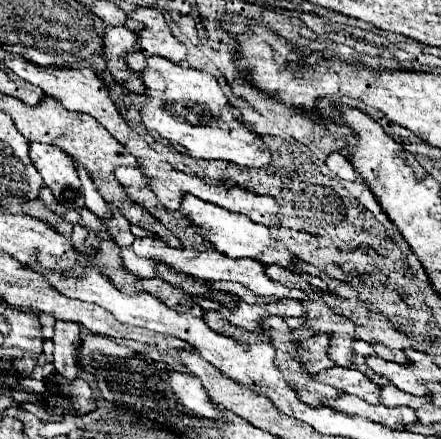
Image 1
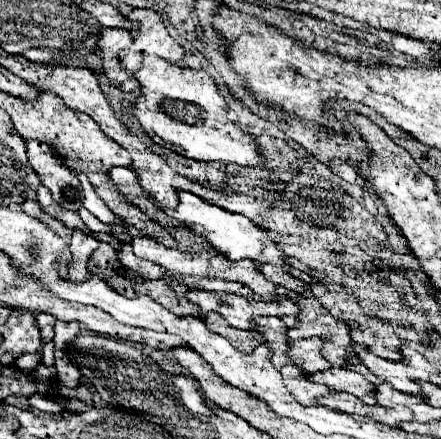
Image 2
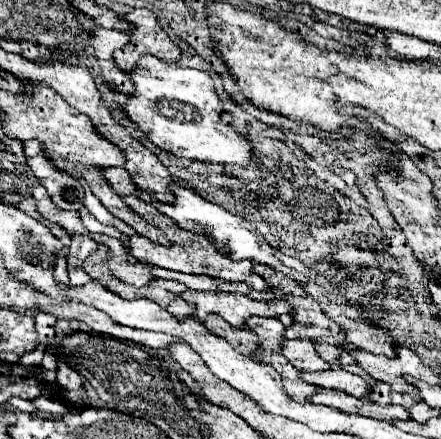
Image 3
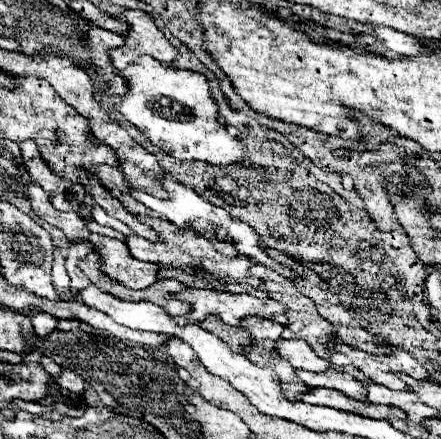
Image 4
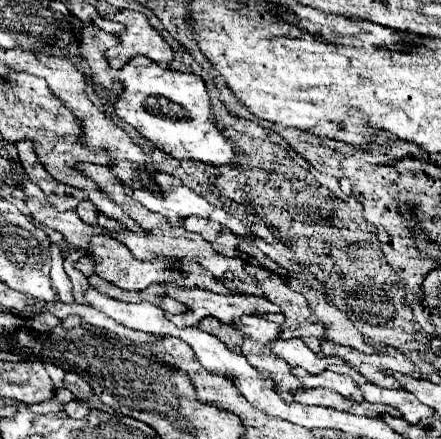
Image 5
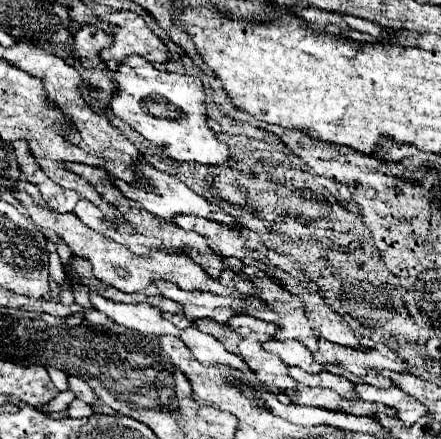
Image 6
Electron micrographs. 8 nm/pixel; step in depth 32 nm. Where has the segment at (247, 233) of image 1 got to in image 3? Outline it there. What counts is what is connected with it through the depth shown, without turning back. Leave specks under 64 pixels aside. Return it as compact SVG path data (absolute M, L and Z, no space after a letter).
M172 182L172 184L168 186L168 190L170 190L172 196L174 196L174 200L172 200L170 204L162 204L162 202L158 202L156 198L152 198L152 196L146 194L146 192L138 192L138 198L142 198L142 200L148 202L148 204L152 204L160 214L172 218L180 228L192 230L192 232L196 232L196 234L208 234L208 236L212 236L214 242L226 244L226 246L230 248L230 258L232 258L232 260L248 258L248 260L252 260L252 262L266 264L266 266L270 266L270 268L274 268L274 270L280 270L280 272L284 270L284 266L282 266L282 264L276 260L276 256L274 256L276 250L274 250L270 244L266 244L264 236L262 236L260 232L256 232L254 226L252 226L246 218L226 212L222 206L204 200L204 198L198 196L194 190L184 188L184 186L176 184L176 182Z

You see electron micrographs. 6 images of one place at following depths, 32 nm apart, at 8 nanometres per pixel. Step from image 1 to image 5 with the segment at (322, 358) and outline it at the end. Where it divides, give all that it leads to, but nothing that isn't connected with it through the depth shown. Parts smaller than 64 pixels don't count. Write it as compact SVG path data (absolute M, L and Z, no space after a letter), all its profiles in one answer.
M298 338L292 340L272 340L272 344L268 344L270 352L280 356L282 360L286 360L290 366L300 366L310 374L320 374L326 370L328 362L316 358L316 354Z

